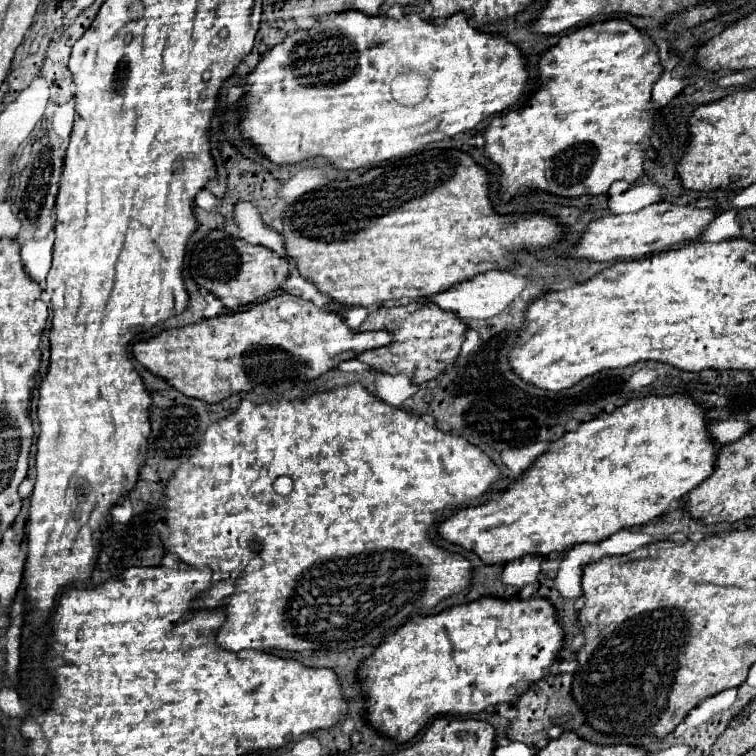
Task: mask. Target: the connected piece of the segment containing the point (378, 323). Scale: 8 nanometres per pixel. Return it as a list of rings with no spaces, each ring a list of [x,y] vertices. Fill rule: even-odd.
[[[431,302],[421,308],[415,308],[413,312],[411,312],[411,306],[375,308],[367,316],[367,320],[361,324],[359,330],[391,330],[393,332],[391,344],[383,346],[383,348],[367,350],[357,356],[359,360],[367,362],[369,366],[373,366],[381,372],[407,374],[409,378],[413,378],[413,382],[425,384],[425,382],[437,378],[439,374],[443,374],[445,368],[457,360],[457,356],[461,352],[461,344],[465,340],[467,326],[455,312],[441,310],[439,306],[435,306]]]

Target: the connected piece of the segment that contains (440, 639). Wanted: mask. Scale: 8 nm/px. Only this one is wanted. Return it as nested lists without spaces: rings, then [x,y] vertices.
[[[483,596],[433,616],[417,616],[397,632],[389,634],[359,668],[371,726],[397,742],[407,742],[437,716],[477,714],[489,706],[511,702],[545,676],[549,666],[559,658],[563,640],[565,630],[559,622],[557,610],[547,598],[503,600]]]

